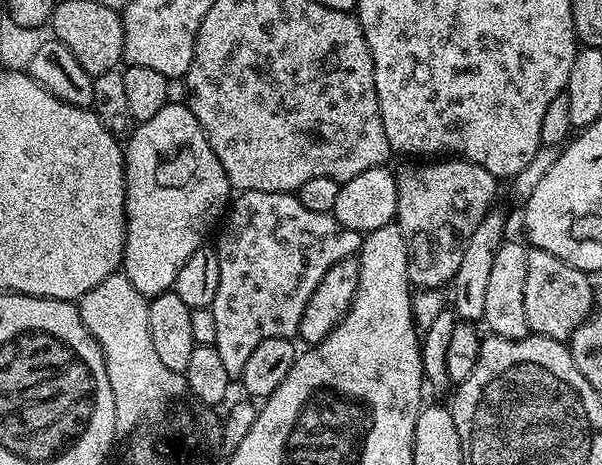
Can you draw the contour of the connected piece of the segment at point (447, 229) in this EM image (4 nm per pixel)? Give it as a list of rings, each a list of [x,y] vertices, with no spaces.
[[[430,159],[397,174],[396,224],[406,240],[406,270],[411,286],[419,290],[450,283],[472,233],[495,204],[499,178],[465,159]]]

